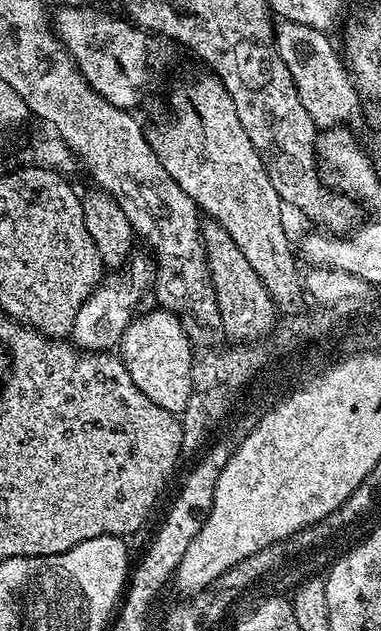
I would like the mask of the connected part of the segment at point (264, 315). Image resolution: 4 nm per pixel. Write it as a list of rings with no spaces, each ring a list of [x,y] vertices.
[[[205,221],[200,228],[200,239],[204,242],[204,255],[208,261],[208,275],[214,288],[218,304],[218,316],[223,333],[228,333],[233,343],[250,343],[264,338],[278,320],[278,311],[266,284],[258,280],[258,272],[246,260],[246,255],[234,244],[230,232],[222,224]]]

